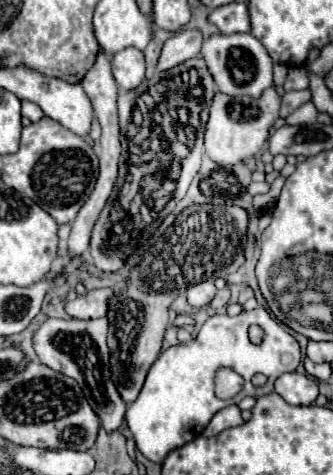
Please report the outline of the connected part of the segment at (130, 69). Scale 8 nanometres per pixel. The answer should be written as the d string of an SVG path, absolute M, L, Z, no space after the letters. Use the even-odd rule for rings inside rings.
M126 48L112 58L112 76L122 90L134 90L144 82L144 54Z

